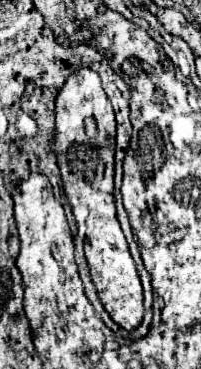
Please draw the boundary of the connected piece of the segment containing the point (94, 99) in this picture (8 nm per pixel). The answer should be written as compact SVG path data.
M93 69L75 71L65 81L55 101L55 117L57 117L55 153L65 187L65 194L63 190L60 202L65 210L71 233L74 236L79 234L85 237L85 257L103 307L119 327L123 327L125 331L133 331L135 327L139 327L143 319L143 289L135 269L135 261L129 253L125 235L115 215L113 181L111 177L105 175L109 163L101 159L103 153L97 147L93 149L83 129L85 117L95 117L95 113L101 111L105 111L105 115L101 117L111 115L111 103L101 87L99 75Z

